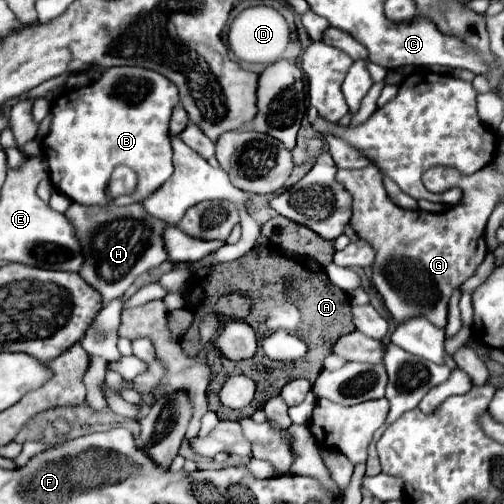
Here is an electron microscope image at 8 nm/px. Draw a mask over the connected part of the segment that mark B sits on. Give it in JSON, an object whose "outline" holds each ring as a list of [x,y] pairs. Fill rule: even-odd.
{"outline":[[[133,65],[109,67],[93,85],[73,93],[63,91],[53,101],[53,123],[43,141],[49,179],[55,189],[81,205],[109,201],[131,205],[145,199],[173,173],[169,115],[177,103],[179,89],[175,83],[157,71]],[[117,165],[131,167],[137,175],[137,185],[131,195],[109,199],[105,187]]]}

